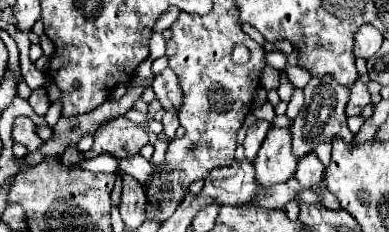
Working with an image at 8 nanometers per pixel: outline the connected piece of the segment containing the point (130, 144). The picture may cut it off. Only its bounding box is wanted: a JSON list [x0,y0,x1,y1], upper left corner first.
[59,116,149,164]

